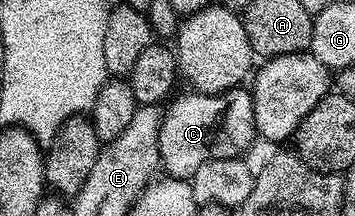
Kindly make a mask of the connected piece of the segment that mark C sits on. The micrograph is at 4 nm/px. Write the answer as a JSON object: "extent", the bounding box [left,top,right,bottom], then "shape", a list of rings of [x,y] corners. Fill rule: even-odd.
{"extent":[159,87,257,181],"shape":[[[236,87],[219,94],[188,92],[176,96],[166,106],[159,132],[162,172],[168,178],[183,181],[190,179],[201,163],[209,163],[209,159],[243,157],[257,138],[250,88]]]}

